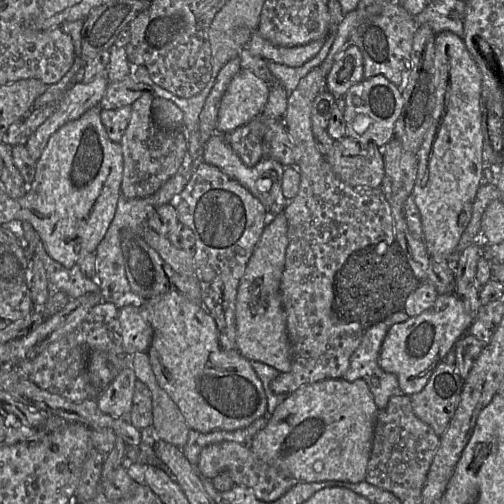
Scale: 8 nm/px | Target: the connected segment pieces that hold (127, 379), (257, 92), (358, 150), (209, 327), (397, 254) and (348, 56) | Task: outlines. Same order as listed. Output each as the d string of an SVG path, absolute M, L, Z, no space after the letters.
M125 366L97 396L99 409L115 419L129 420L137 377L131 366Z
M240 69L221 99L217 131L226 134L248 123L263 112L268 97L268 84L250 70Z
M349 136L334 141L331 152L326 156L335 175L350 186L381 188L384 178L382 149L375 144L360 144Z
M176 291L141 301L141 310L153 330L147 351L159 386L180 409L190 430L201 433L233 431L245 428L267 413L267 397L251 362L238 351L221 348L214 318L202 304L195 303Z
M396 242L391 245L371 245L353 252L335 283L343 293L332 303L334 314L341 322L359 323L364 330L404 311L408 297L421 285Z
M351 44L333 64L327 76L327 90L336 98L344 97L353 85L363 79L363 55L355 44Z

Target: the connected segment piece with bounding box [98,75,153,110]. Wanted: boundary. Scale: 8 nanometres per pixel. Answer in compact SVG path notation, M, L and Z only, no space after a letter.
M129 75L121 81L109 83L98 107L101 110L114 110L131 106L145 93L153 94L152 88Z

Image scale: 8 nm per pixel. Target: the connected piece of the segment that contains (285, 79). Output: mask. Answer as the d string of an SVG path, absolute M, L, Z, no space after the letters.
M329 33L325 43L319 53L299 67L289 67L273 61L268 61L268 68L271 74L284 86L290 94L298 86L300 80L304 78L312 69L320 66L326 59L335 40L335 33Z

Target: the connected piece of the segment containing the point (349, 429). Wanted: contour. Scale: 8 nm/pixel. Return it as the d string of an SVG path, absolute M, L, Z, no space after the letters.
M342 378L327 379L303 385L277 406L267 425L249 443L249 448L262 461L299 482L359 483L365 481L378 411L373 395L363 379L352 382Z

